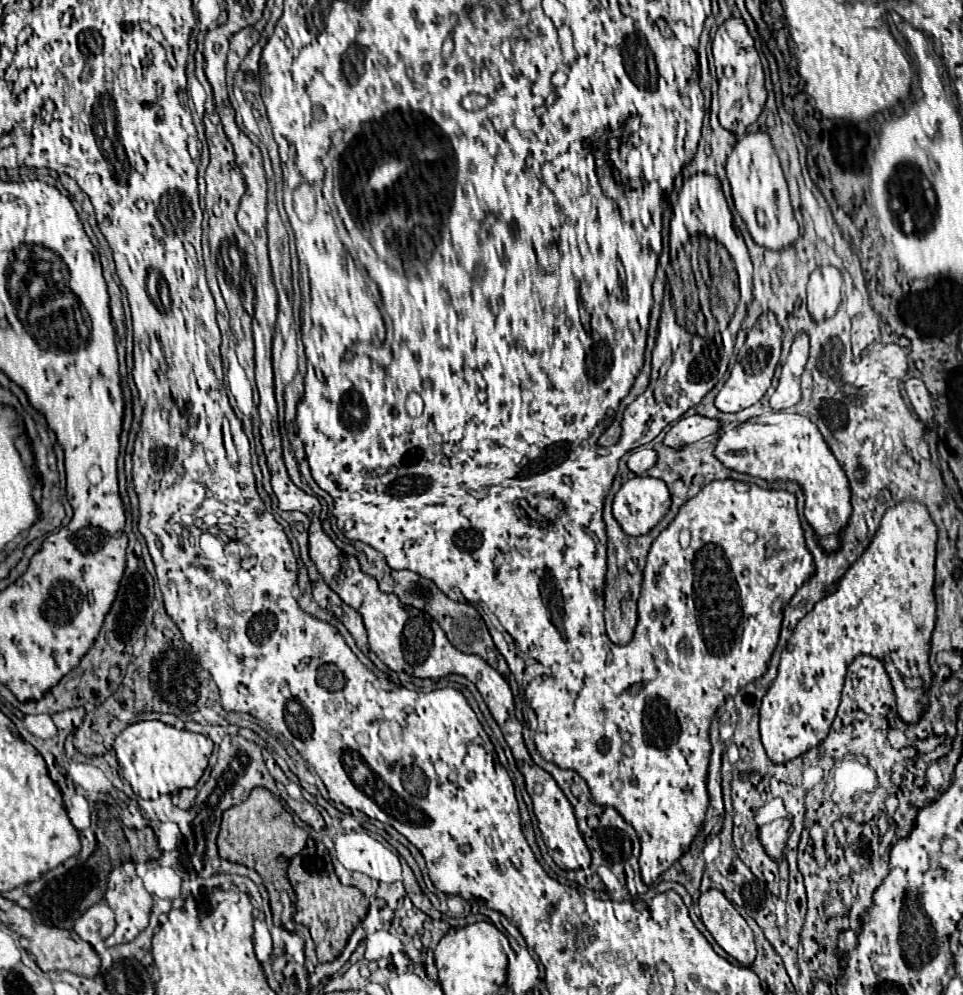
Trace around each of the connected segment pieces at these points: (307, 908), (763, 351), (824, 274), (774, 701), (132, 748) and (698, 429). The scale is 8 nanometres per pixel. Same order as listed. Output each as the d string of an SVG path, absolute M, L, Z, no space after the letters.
M307 842L305 850L299 852L289 864L289 882L297 894L295 922L309 928L311 938L317 946L319 962L333 962L345 948L355 926L365 918L369 902L363 892L355 886L343 886L333 870L329 854L317 854L317 844Z
M767 312L749 330L747 340L737 354L737 364L733 366L731 376L727 378L725 386L721 388L721 392L715 398L715 406L721 412L741 412L741 410L753 406L755 402L759 402L761 396L771 386L773 370L775 370L777 360L779 360L779 352L781 352L781 328L775 322L775 316L771 312Z
M833 266L817 268L807 284L807 306L813 320L831 318L841 300L841 272Z
M815 607L793 630L781 660L779 672L771 682L767 694L763 696L761 710L759 710L759 730L761 742L767 750L767 756L779 764L791 758L797 758L825 740L831 722L837 714L837 706L841 701L845 672L831 672L833 662L819 660L819 640L815 634Z
M163 722L129 724L115 738L115 752L123 780L127 780L137 796L143 800L159 798L159 794L173 794L183 788L193 788L208 767L213 742L189 730L177 730Z
M693 414L687 418L681 418L672 428L667 432L663 439L666 446L671 446L675 450L681 450L687 444L693 444L709 434L715 434L719 430L719 422Z

